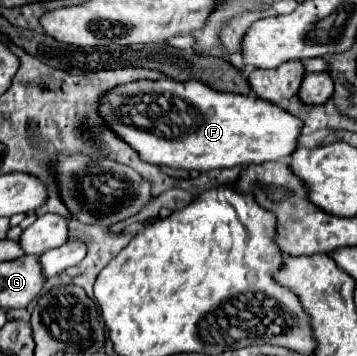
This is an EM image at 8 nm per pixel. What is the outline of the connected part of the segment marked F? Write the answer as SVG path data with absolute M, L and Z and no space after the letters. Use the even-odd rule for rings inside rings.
M140 80L130 82L126 86L118 86L104 96L100 114L122 140L136 148L144 162L184 170L214 170L232 168L238 164L262 164L280 158L286 160L288 156L292 156L292 150L296 150L298 136L304 126L298 116L268 100L250 100L250 96L242 94L214 92L200 82L176 80Z

